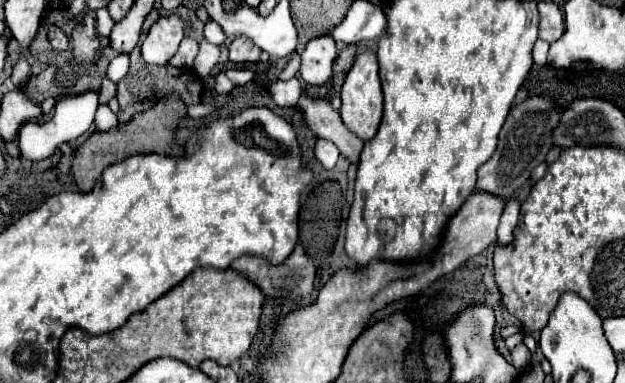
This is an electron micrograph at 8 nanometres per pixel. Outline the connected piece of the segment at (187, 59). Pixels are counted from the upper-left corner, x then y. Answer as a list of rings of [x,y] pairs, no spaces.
[[[185,37],[181,41],[181,47],[177,51],[177,55],[173,55],[171,65],[173,67],[193,67],[193,61],[199,53],[199,43],[193,37]]]

